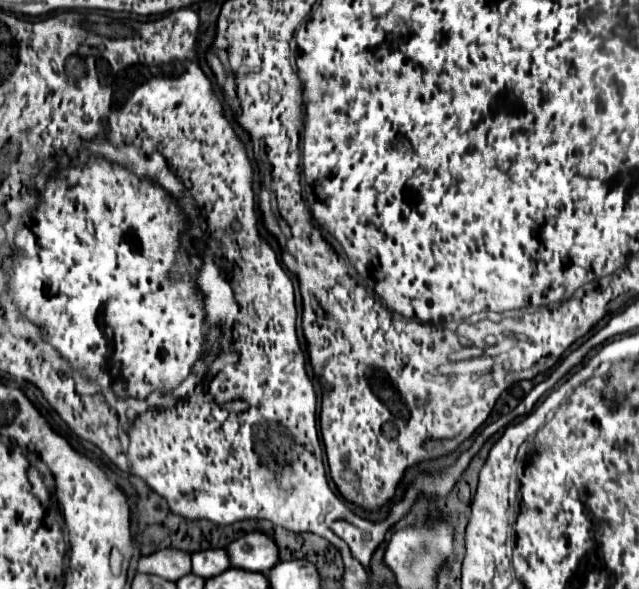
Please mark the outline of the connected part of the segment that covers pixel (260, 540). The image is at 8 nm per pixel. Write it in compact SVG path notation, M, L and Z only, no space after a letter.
M249 532L227 546L231 566L249 572L267 572L271 564L277 564L277 546L261 532Z

